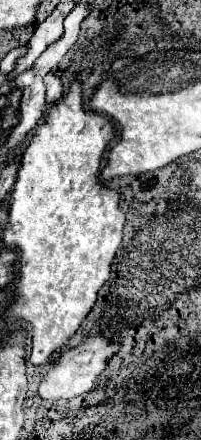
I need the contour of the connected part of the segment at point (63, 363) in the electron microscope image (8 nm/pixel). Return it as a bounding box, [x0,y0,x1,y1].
[39,337,117,399]

